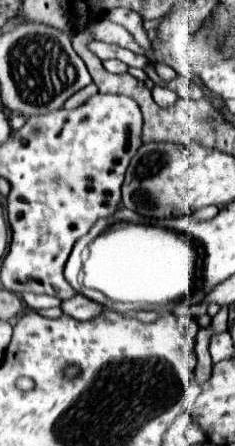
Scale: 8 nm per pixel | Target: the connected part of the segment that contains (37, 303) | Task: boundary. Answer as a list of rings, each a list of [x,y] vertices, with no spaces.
[[[22,295],[22,299],[26,301],[26,305],[30,307],[30,309],[48,309],[48,307],[60,307],[62,305],[62,301],[58,301],[58,299],[54,299],[54,297],[48,297],[48,295]]]

